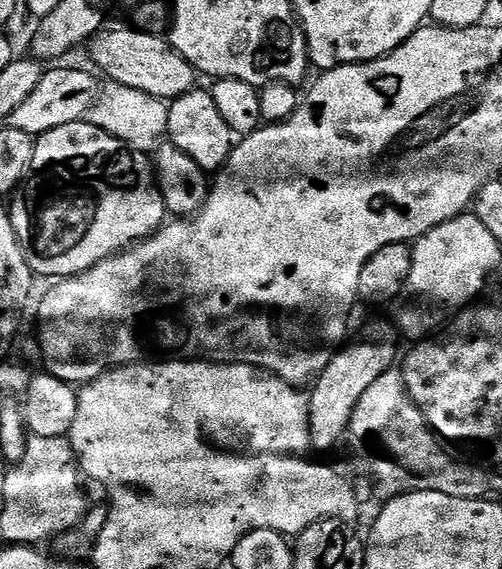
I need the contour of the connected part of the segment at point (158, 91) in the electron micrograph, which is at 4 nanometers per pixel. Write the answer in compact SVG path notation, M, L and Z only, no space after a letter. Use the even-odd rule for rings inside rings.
M105 29L91 40L90 48L92 47L93 63L91 66L101 76L104 74L105 80L117 83L123 87L129 87L130 89L138 89L142 93L153 95L155 99L163 99L165 101L177 99L178 96L185 95L187 91L193 90L197 86L198 72L196 68L188 64L186 57L182 57L175 51L167 38L151 35L150 33L142 33L135 29L127 30L111 31L111 29Z

